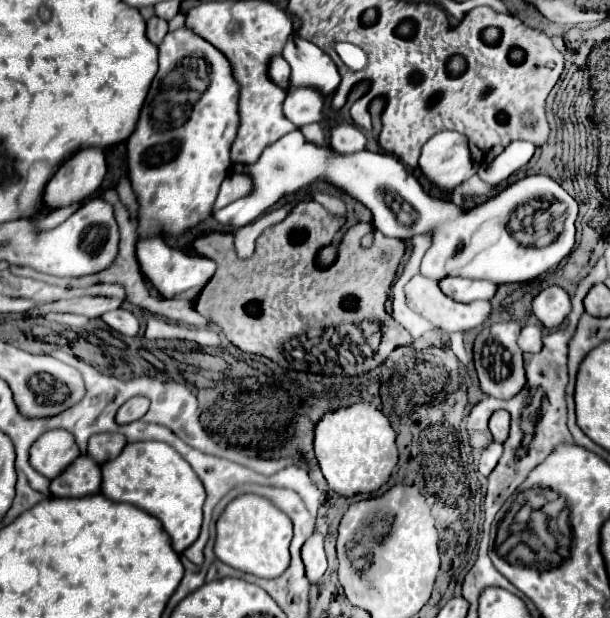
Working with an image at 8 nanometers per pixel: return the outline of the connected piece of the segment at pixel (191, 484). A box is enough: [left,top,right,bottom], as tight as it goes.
[102,441,204,553]

